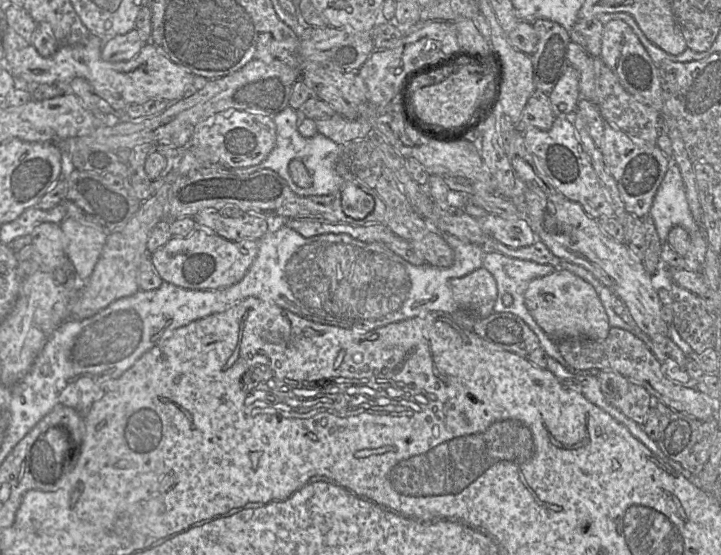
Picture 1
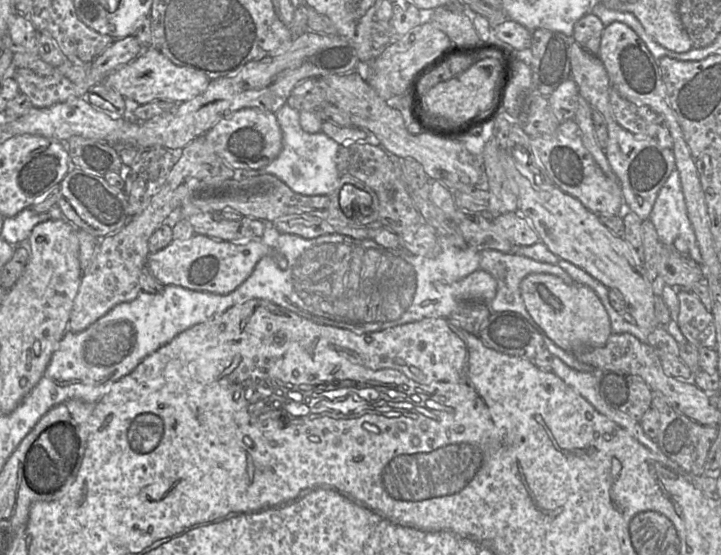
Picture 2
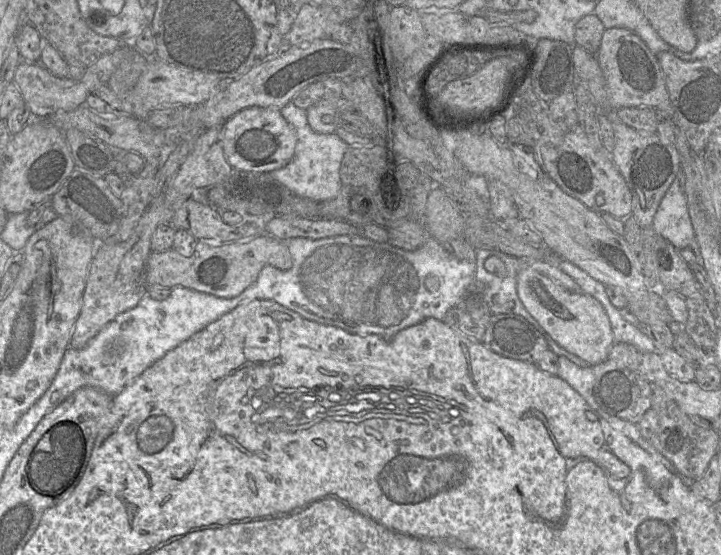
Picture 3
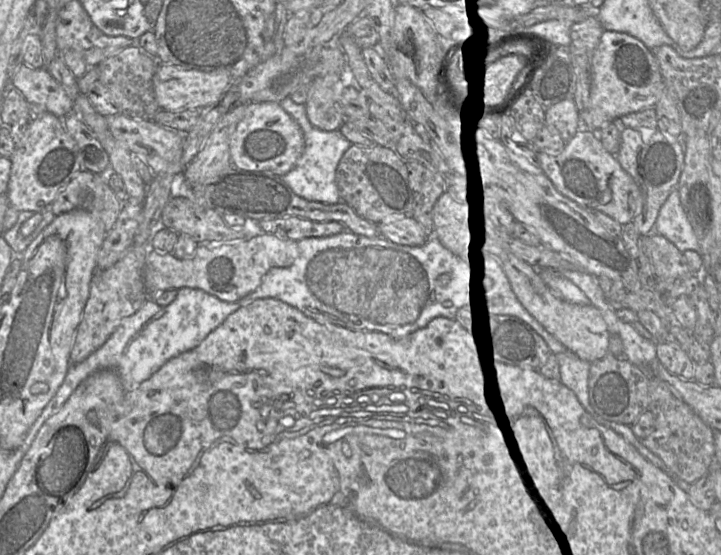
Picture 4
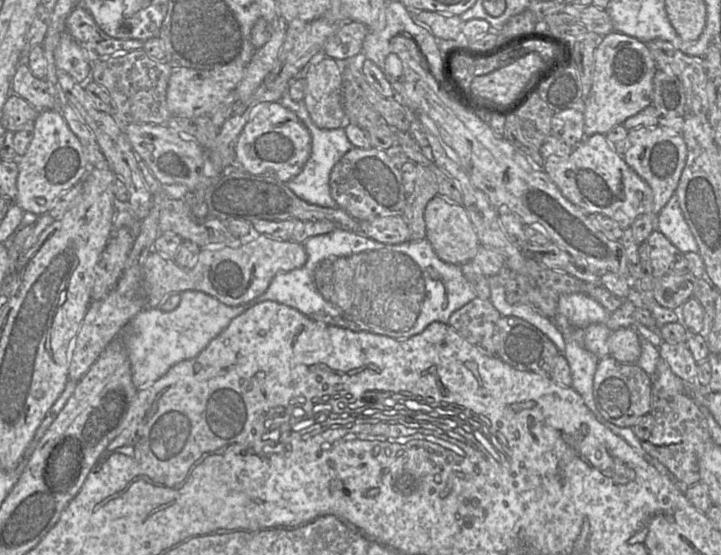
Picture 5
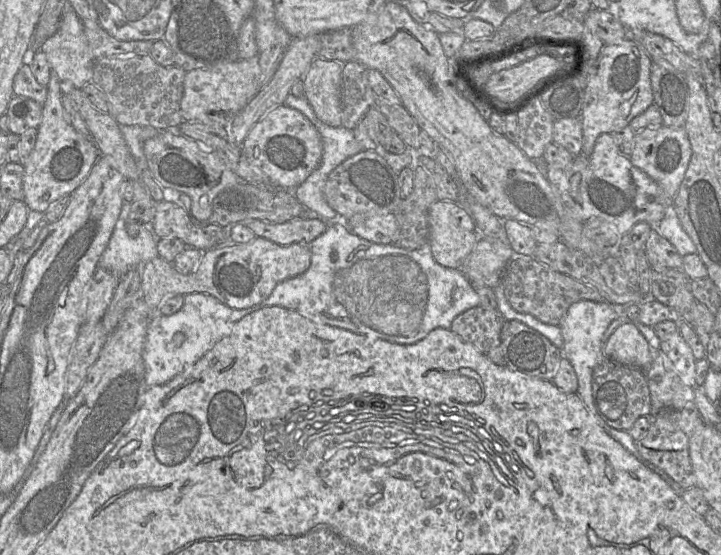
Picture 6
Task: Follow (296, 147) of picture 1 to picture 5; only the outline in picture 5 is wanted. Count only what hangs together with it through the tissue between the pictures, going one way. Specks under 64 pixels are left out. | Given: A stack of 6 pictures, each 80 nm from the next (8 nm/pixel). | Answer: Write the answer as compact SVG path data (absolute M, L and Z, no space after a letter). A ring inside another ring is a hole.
M286 93L279 102L286 109L294 112L310 132L312 140L311 155L302 171L286 183L287 187L300 199L309 204L326 208L336 208L337 203L331 196L329 179L335 164L354 146L347 138L343 128L321 129L312 121L304 101L295 102Z

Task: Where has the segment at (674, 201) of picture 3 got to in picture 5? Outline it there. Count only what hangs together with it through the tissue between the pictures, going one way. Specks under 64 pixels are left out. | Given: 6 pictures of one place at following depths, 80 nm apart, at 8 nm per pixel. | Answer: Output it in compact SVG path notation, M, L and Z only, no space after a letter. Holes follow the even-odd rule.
M675 193L657 215L656 229L664 234L683 254L699 253L699 247L685 221Z

